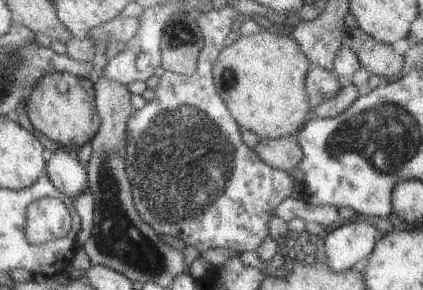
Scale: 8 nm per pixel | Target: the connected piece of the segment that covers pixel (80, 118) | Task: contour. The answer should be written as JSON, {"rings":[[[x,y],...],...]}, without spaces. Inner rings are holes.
{"rings":[[[47,73],[31,89],[26,100],[27,115],[33,129],[45,137],[61,143],[64,149],[77,150],[93,139],[100,127],[95,108],[94,83],[89,78],[79,78],[69,73]]]}

